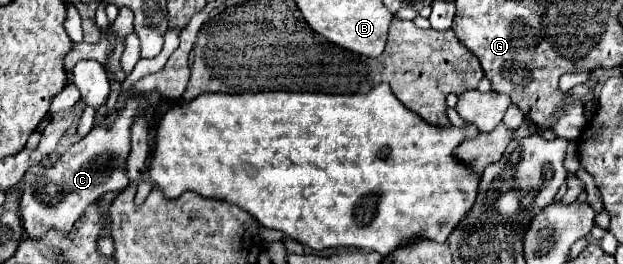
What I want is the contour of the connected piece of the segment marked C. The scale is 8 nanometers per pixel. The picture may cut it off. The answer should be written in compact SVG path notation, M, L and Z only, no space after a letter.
M129 97L125 109L107 117L103 127L93 127L81 141L73 143L51 167L33 163L23 177L23 191L19 213L23 219L23 229L29 237L43 237L49 227L69 231L73 223L85 213L87 205L99 199L107 191L121 191L129 185L123 167L131 151L129 127L139 113L145 113L145 97Z

